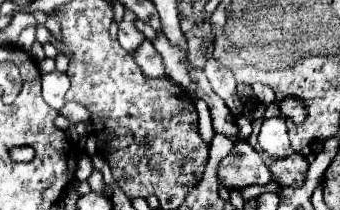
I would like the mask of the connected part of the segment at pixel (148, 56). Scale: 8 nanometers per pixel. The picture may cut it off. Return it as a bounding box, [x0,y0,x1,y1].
[134,39,164,77]

